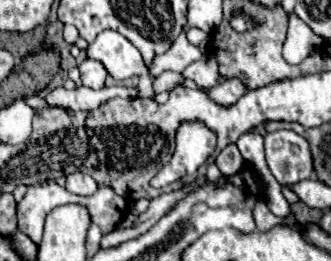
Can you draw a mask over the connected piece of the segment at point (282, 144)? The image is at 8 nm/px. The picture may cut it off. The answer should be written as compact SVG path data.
M274 131L264 139L266 163L284 187L310 179L314 175L308 141L294 131Z

